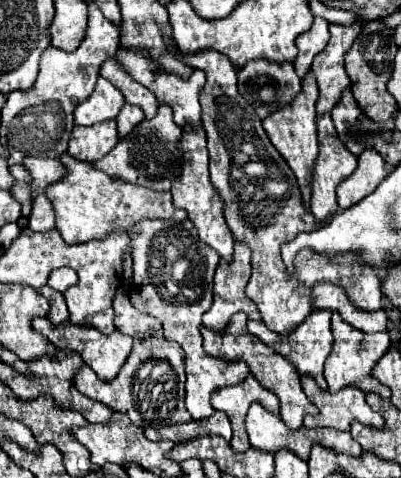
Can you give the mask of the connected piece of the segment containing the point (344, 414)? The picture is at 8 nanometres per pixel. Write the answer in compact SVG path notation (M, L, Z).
M310 374L302 376L302 388L310 402L320 410L318 416L306 416L304 426L306 428L336 428L336 430L350 430L350 422L358 420L366 426L380 428L384 426L384 418L374 412L364 402L364 392L346 386L338 392L324 392L318 388L314 378Z

